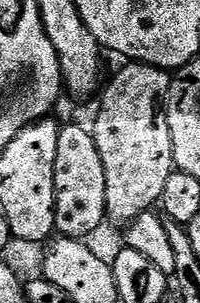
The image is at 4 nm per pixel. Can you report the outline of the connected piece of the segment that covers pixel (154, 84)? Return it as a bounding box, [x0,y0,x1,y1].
[91,64,174,224]

